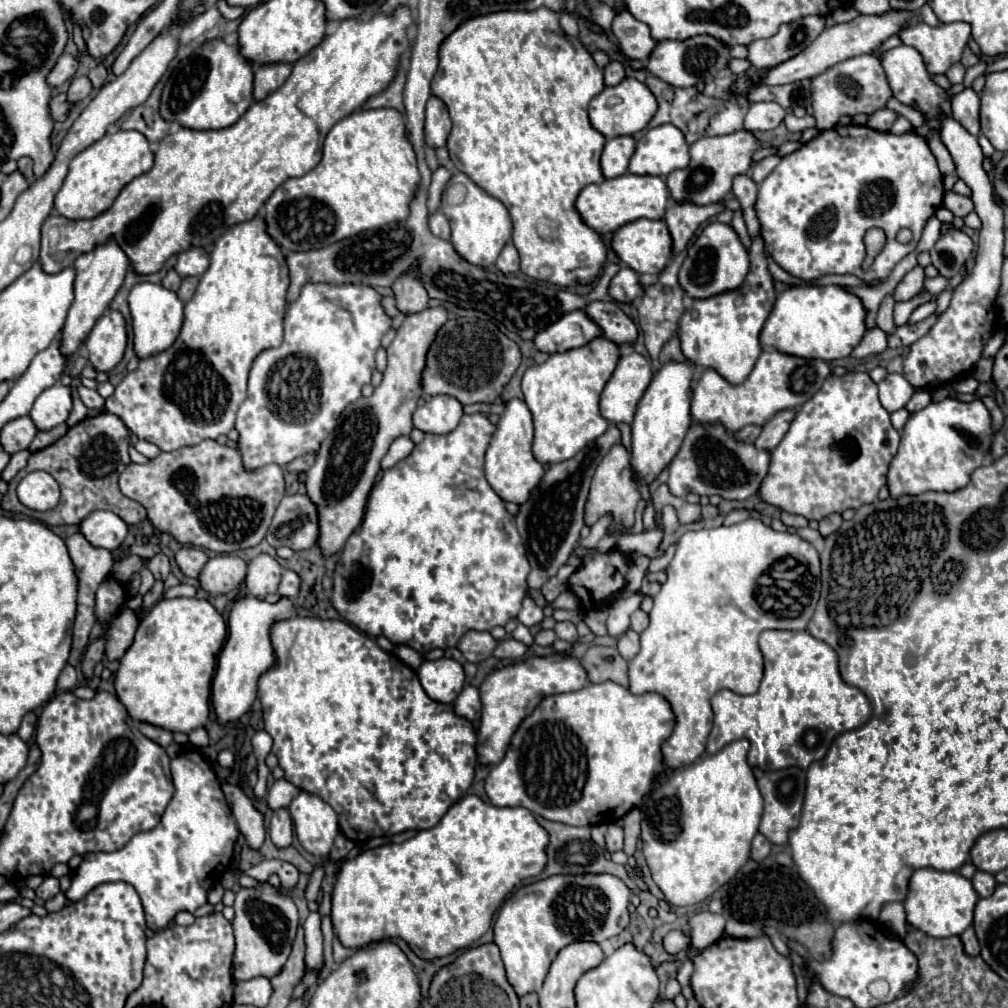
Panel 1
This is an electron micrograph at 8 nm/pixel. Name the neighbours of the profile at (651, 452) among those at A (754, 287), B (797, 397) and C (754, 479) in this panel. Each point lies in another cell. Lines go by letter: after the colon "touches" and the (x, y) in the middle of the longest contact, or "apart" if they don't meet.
A: touches (693, 360)
B: touches (691, 399)
C: touches (680, 445)

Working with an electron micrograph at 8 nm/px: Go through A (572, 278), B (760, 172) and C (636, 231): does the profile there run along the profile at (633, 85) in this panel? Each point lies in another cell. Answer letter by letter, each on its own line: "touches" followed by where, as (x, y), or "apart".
A: touches (589, 117)
B: apart
C: apart

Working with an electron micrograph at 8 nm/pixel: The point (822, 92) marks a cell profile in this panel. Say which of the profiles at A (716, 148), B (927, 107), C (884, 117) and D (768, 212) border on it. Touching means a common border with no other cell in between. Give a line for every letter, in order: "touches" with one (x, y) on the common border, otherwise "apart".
A: apart
B: touches (884, 74)
C: touches (876, 110)
D: touches (829, 127)

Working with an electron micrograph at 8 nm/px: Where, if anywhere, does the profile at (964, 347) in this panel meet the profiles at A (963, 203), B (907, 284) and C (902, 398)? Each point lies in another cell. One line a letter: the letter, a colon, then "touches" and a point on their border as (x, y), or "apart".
A: touches (973, 203)
B: apart
C: touches (909, 382)

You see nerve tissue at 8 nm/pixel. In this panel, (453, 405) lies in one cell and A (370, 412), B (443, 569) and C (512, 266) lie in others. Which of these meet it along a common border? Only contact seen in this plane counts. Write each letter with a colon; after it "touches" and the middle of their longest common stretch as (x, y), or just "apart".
A: touches (412, 416)
B: touches (446, 432)
C: apart

